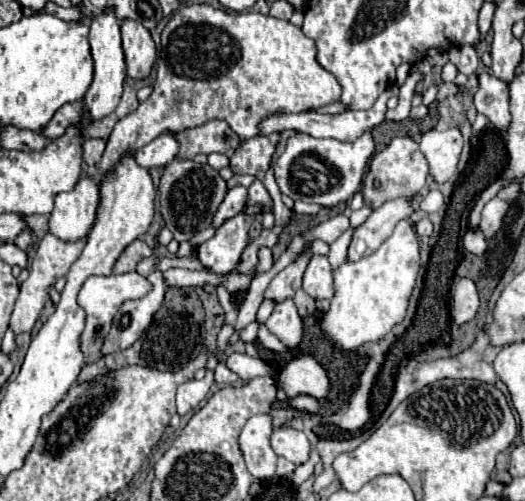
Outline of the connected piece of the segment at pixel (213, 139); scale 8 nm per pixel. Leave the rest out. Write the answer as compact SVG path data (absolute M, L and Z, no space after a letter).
M213 119L203 125L175 133L175 139L179 143L179 161L193 159L197 153L225 153L227 149L237 149L241 145L239 135L221 119Z

